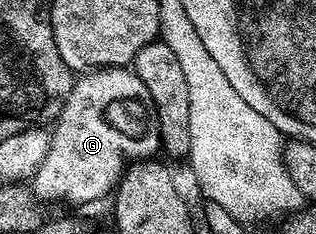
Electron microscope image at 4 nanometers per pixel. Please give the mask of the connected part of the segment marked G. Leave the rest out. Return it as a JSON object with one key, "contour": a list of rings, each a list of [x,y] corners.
{"contour":[[[106,66],[103,70],[81,73],[72,83],[72,91],[50,130],[50,148],[46,160],[30,179],[32,190],[45,204],[69,202],[72,206],[84,206],[96,202],[115,191],[124,176],[126,167],[133,160],[148,160],[155,150],[159,151],[160,129],[156,123],[156,112],[152,109],[146,84],[128,66]]]}

